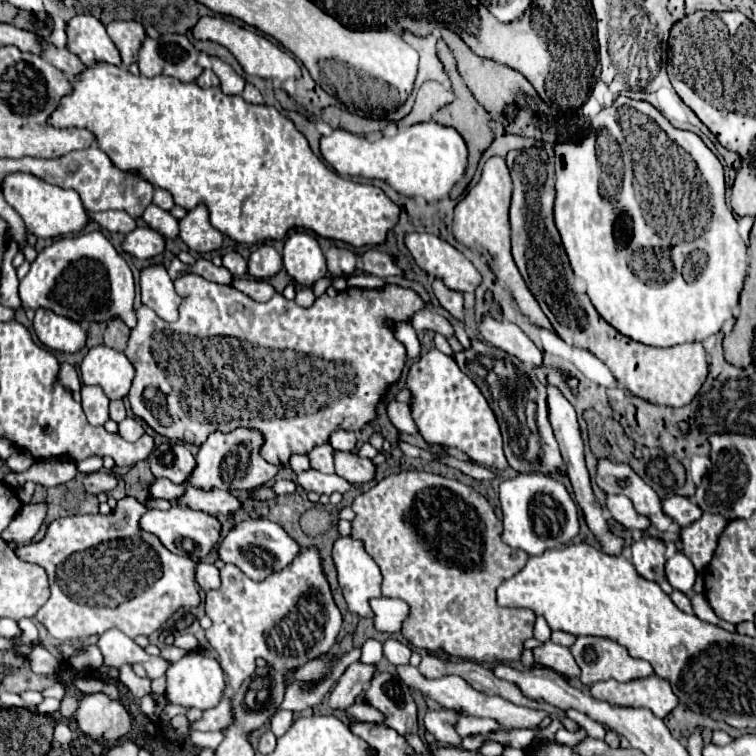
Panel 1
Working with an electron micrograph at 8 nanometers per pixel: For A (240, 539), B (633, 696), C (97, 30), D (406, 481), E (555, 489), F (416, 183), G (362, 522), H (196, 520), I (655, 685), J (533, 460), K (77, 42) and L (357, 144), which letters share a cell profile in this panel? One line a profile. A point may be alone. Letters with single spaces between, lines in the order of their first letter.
A
B I
C K
D G
E
F L
H
J

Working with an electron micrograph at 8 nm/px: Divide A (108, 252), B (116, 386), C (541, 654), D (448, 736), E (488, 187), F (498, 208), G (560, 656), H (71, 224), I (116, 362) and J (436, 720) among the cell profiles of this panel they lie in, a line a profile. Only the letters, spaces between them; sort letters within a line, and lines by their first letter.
A
B I
C G
D J
E F
H

